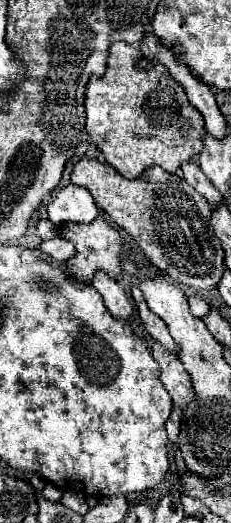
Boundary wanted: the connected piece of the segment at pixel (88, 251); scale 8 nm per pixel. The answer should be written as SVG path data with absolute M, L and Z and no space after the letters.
M102 215L98 219L94 219L92 223L88 223L88 225L86 223L60 225L60 235L66 241L72 241L76 245L78 253L66 265L68 265L68 271L72 271L72 275L76 275L76 279L84 281L84 283L90 283L96 271L104 271L106 275L116 279L120 275L120 253L130 255L130 249L124 247L124 241L118 235L118 231L108 221L104 221Z

